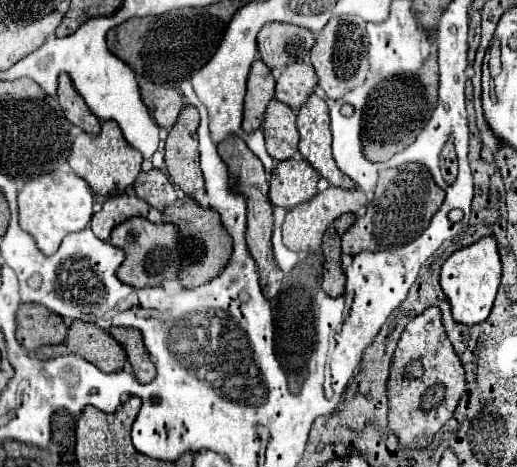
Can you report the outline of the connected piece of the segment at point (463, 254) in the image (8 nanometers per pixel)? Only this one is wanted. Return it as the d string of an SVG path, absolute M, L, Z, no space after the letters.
M482 238L468 248L454 252L440 270L440 286L458 324L474 326L488 318L496 290L500 286L500 256L494 238Z

